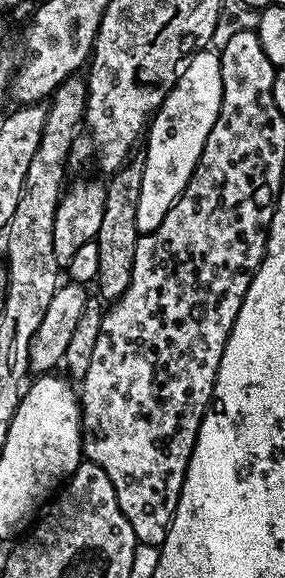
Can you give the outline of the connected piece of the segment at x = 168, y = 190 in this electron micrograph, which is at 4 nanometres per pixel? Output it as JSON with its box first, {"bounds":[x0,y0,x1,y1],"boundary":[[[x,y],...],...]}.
{"bounds":[136,48,222,235],"boundary":[[[214,48],[197,50],[195,54],[191,54],[181,67],[176,84],[168,92],[161,108],[155,112],[154,117],[148,123],[148,129],[144,135],[146,155],[141,159],[144,164],[144,180],[140,180],[140,201],[136,203],[136,228],[139,235],[160,228],[164,216],[168,216],[168,212],[176,204],[176,200],[185,192],[186,186],[190,183],[190,178],[198,166],[198,161],[202,159],[208,132],[212,132],[212,124],[216,124],[216,116],[220,112],[222,103],[221,59],[221,53]]]}

